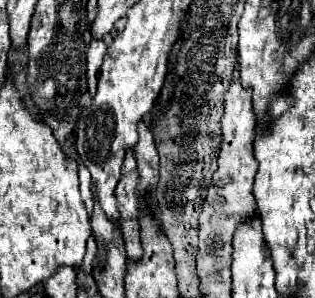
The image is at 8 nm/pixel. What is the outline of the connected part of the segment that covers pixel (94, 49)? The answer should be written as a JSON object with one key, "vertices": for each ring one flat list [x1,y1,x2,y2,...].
{"vertices":[[94,39,90,43,88,55,86,55,86,59,88,59,88,91,90,91,90,97,94,95,94,89,96,89,96,77,98,77,104,53,106,53,106,43,102,39]]}

